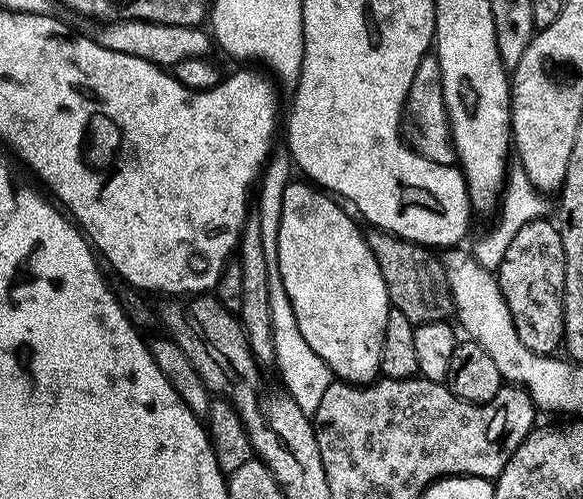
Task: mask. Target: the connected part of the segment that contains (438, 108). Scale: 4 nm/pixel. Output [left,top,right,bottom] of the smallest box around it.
[401,56,458,168]

